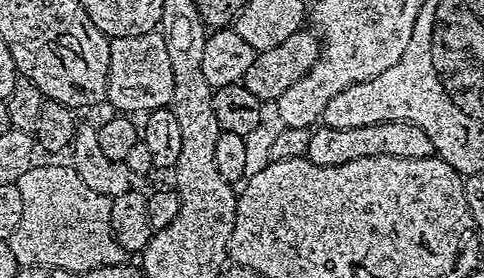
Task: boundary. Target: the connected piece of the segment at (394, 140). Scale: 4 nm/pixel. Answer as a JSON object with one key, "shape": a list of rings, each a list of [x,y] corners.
{"shape":[[[382,121],[378,125],[358,125],[358,129],[330,129],[323,125],[312,131],[306,158],[314,165],[346,165],[358,157],[414,157],[431,159],[436,155],[434,141],[426,137],[426,129],[418,129],[410,121]]]}

